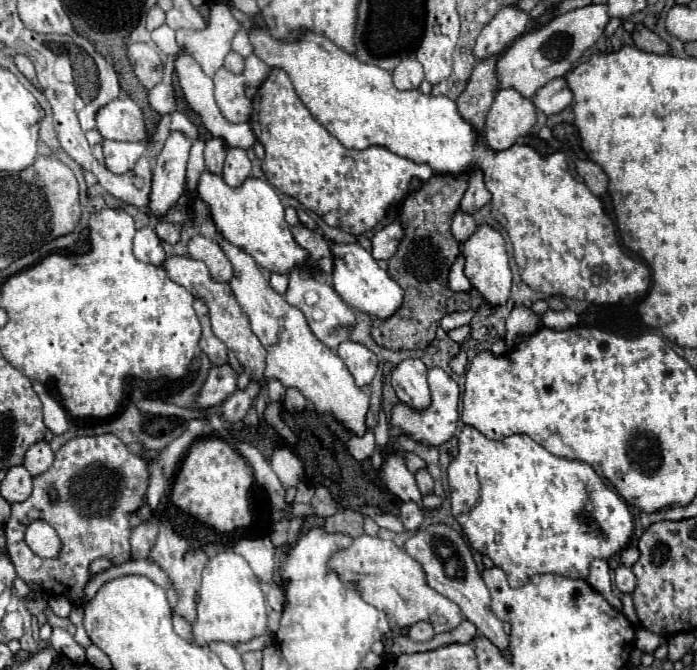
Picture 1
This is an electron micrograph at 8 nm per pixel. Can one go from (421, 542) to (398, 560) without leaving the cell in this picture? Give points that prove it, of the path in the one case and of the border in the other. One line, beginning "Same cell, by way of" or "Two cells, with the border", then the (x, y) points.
Two cells, with the border (400, 545), (413, 560), (420, 562), (426, 576), (427, 586), (455, 602), (462, 612)

